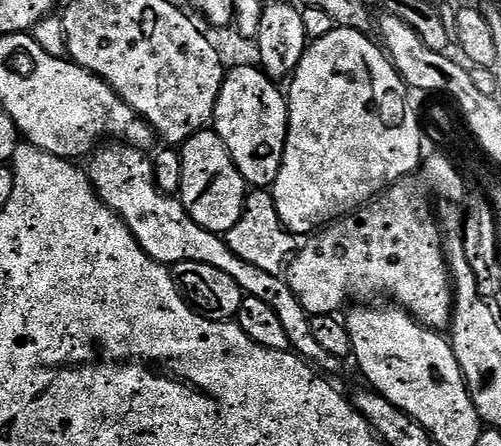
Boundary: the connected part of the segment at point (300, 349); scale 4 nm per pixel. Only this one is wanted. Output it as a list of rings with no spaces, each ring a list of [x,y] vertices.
[[[113,143],[109,146],[111,146],[110,149],[103,151],[101,149],[92,154],[89,162],[93,162],[87,165],[89,181],[93,184],[93,189],[101,202],[111,207],[111,211],[115,211],[119,219],[123,219],[131,235],[135,235],[139,247],[143,247],[143,251],[147,251],[151,259],[155,259],[166,267],[172,267],[184,261],[207,263],[211,267],[219,267],[219,271],[231,275],[231,279],[239,283],[242,294],[263,299],[263,303],[267,303],[267,307],[275,311],[275,315],[282,321],[287,331],[289,349],[298,357],[304,357],[306,361],[320,367],[326,374],[335,372],[340,365],[343,365],[342,358],[327,355],[327,351],[323,351],[323,346],[315,340],[309,322],[311,314],[303,308],[299,299],[295,299],[288,280],[284,276],[259,271],[259,267],[251,267],[251,263],[243,263],[243,259],[239,259],[239,255],[231,251],[224,236],[199,227],[199,223],[191,219],[191,215],[176,196],[168,197],[157,186],[157,177],[153,174],[152,156],[148,152],[124,143]]]

